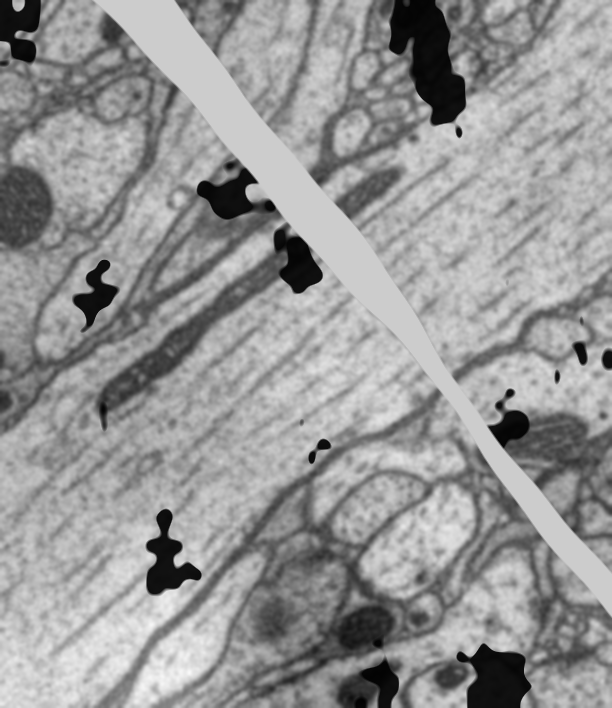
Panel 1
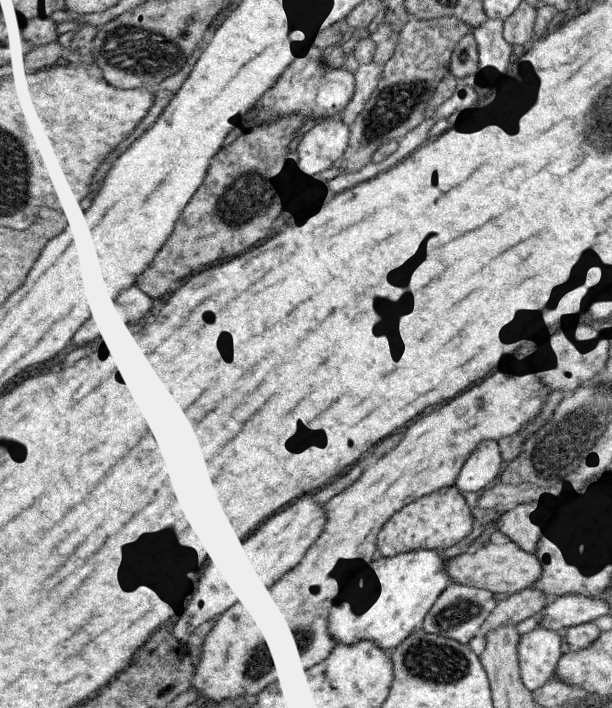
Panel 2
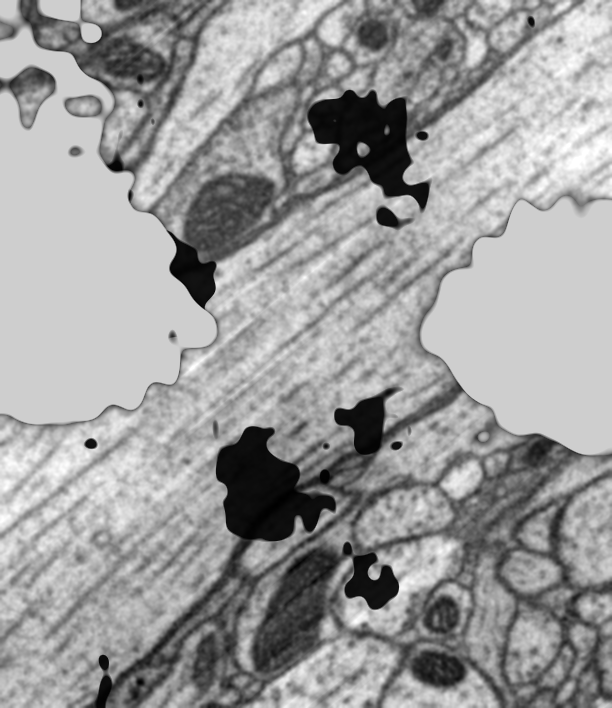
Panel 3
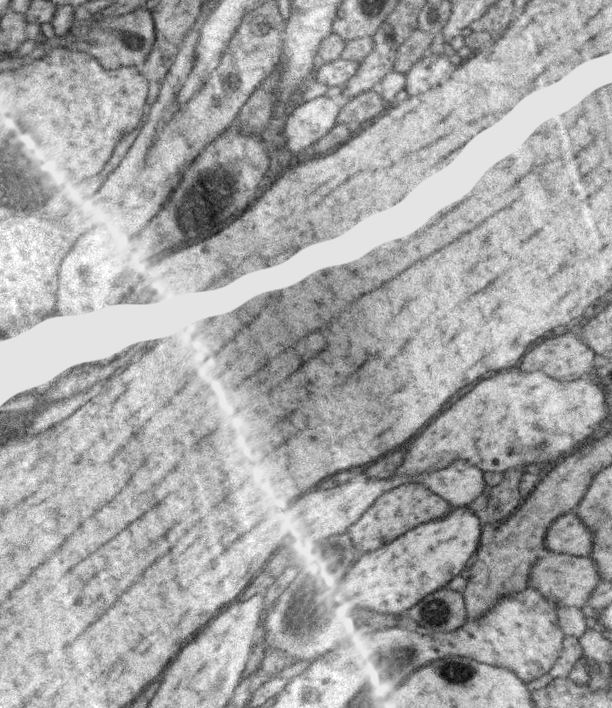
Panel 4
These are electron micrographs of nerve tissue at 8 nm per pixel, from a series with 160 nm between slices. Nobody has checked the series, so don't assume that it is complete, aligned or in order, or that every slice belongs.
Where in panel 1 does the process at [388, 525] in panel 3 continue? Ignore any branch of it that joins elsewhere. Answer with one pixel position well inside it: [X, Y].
[378, 501]

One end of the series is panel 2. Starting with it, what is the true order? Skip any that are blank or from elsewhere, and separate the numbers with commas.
2, 3, 4, 1

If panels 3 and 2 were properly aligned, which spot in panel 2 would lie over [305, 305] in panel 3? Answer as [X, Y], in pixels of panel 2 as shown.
[320, 299]

